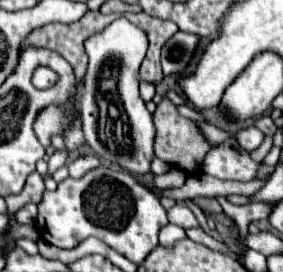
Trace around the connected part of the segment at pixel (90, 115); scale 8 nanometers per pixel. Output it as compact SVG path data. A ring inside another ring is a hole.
M126 18L114 20L106 30L86 40L86 54L90 58L84 78L84 92L80 94L80 114L86 144L92 152L134 176L150 172L154 158L154 122L138 92L138 66L148 50L148 38L138 26Z

